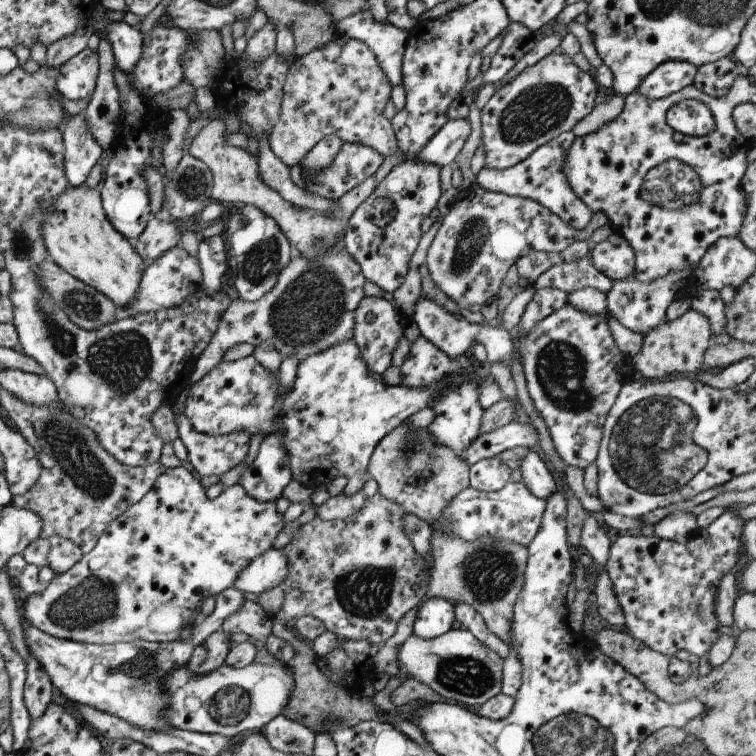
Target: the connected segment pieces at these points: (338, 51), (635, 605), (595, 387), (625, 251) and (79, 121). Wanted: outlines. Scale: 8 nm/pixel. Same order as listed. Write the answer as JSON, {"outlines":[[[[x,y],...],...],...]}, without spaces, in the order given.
{"outlines":[[[[337,34],[325,46],[296,57],[289,65],[283,81],[279,118],[266,143],[290,168],[326,136],[337,136],[345,144],[367,146],[382,157],[390,156],[398,148],[392,126],[383,116],[391,89],[373,52],[363,42]]],[[[735,511],[723,512],[709,524],[704,533],[696,535],[689,546],[653,535],[631,536],[626,533],[613,537],[604,571],[612,582],[615,598],[621,607],[625,630],[663,656],[674,656],[681,649],[698,658],[709,652],[711,644],[721,636],[717,632],[719,622],[715,618],[713,606],[718,593],[717,582],[721,580],[721,576],[729,574],[731,568],[739,562],[743,524],[745,520],[737,518]]],[[[565,304],[537,322],[537,326],[527,336],[518,339],[516,353],[522,365],[525,387],[534,409],[548,429],[555,452],[564,465],[581,470],[587,468],[596,459],[605,416],[613,406],[621,385],[635,371],[629,360],[617,350],[618,346],[615,346],[611,338],[611,332],[607,328],[607,314],[589,316]]],[[[612,232],[605,240],[591,244],[591,264],[612,281],[629,278],[633,274],[635,254],[627,240]]],[[[83,112],[69,115],[61,127],[61,133],[63,166],[68,186],[82,186],[91,167],[97,162],[102,162],[103,150],[89,134]]]]}

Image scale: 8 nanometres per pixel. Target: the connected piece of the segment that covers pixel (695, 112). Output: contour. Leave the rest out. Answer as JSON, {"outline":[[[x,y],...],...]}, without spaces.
{"outline":[[[693,99],[680,100],[668,108],[665,122],[687,136],[707,136],[715,128],[715,121],[707,107]]]}

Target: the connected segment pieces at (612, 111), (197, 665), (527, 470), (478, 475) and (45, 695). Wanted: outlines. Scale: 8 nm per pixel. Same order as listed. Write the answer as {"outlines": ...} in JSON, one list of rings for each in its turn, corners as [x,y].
{"outlines":[[[[614,94],[609,100],[597,104],[591,109],[587,116],[581,118],[573,128],[571,134],[573,136],[585,136],[591,132],[597,132],[603,124],[615,120],[621,110],[623,110],[624,97],[619,94]]],[[[221,629],[215,630],[214,634],[209,634],[201,644],[195,646],[188,661],[187,670],[195,674],[205,674],[224,664],[227,652],[231,647],[231,642]]],[[[528,451],[521,464],[519,464],[522,483],[531,491],[531,494],[543,502],[557,492],[553,476],[547,470],[545,462],[539,458],[537,453]]],[[[499,456],[478,460],[468,469],[468,486],[478,491],[499,490],[510,480],[509,467],[499,460]]],[[[27,656],[26,677],[23,687],[23,700],[25,708],[30,716],[30,720],[39,718],[46,706],[51,702],[51,692],[53,685],[43,672],[43,668],[39,666],[39,662],[35,662],[35,658]]]]}

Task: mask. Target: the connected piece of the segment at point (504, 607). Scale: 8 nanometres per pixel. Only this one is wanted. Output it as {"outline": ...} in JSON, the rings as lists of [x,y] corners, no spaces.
{"outline":[[[431,530],[431,568],[427,592],[423,600],[432,597],[445,598],[454,603],[471,605],[483,618],[487,630],[494,634],[503,644],[507,644],[509,654],[502,664],[501,688],[503,695],[514,697],[521,686],[521,662],[513,650],[509,626],[512,610],[519,590],[523,588],[523,573],[527,564],[527,547],[515,542],[479,538],[477,541],[465,542],[455,534]]]}

